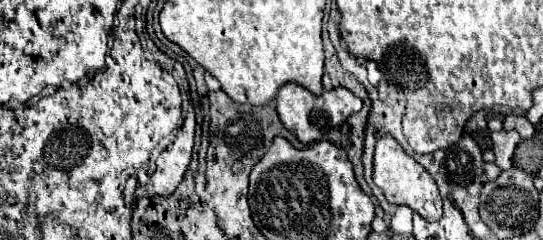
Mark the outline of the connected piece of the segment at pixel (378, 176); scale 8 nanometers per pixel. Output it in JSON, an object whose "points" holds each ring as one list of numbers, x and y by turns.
{"points":[[385,134,383,138,379,138,379,142,375,146,373,182,381,188,381,192,385,194,385,198,391,204,405,204,411,210,415,210,417,214,421,214,425,220,433,222,433,220,441,218,441,214,443,214,443,210,441,210,441,196,439,196,435,180,431,178,431,174,417,160,413,160,399,146,399,142,391,134]]}

